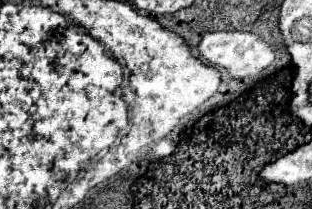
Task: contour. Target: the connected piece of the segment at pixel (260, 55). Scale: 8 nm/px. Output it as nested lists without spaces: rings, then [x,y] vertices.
[[[208,32],[200,42],[200,54],[210,66],[224,68],[234,78],[262,72],[274,62],[272,46],[252,32]]]

